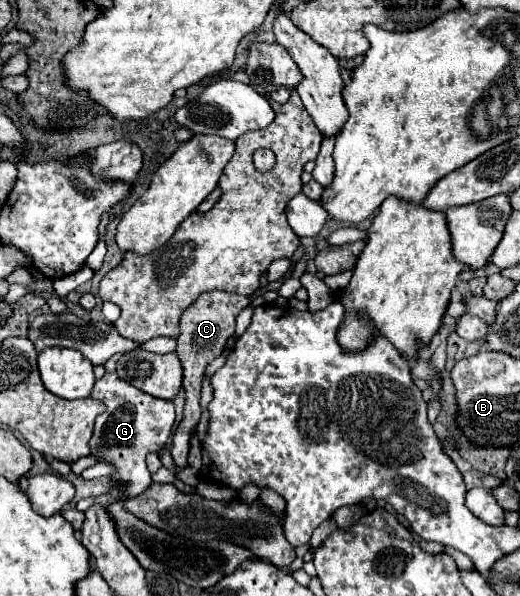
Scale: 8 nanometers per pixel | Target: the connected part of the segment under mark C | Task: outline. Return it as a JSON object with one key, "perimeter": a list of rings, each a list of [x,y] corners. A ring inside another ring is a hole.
{"perimeter":[[[208,291],[202,293],[202,297],[198,297],[198,301],[194,301],[196,305],[190,305],[190,309],[186,309],[186,313],[182,315],[180,321],[180,337],[178,337],[178,347],[176,347],[176,355],[180,357],[182,365],[184,365],[184,389],[186,389],[186,407],[184,407],[184,419],[178,425],[174,439],[172,439],[172,459],[176,465],[176,471],[182,471],[188,467],[188,441],[190,441],[190,431],[196,427],[198,419],[200,419],[200,387],[202,387],[202,377],[204,377],[204,369],[210,361],[214,361],[218,355],[222,355],[226,341],[234,335],[234,327],[236,327],[236,315],[250,303],[248,297],[242,295],[234,295],[228,291]]]}

